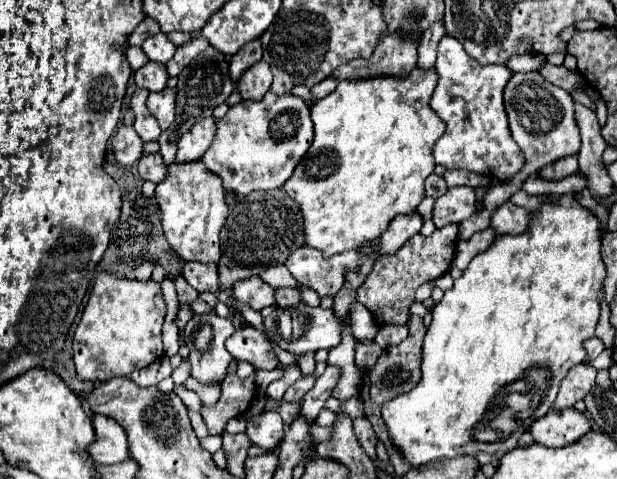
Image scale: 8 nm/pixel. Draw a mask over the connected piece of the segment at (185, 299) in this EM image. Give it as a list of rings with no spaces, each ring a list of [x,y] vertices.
[[[179,274],[179,276],[175,276],[175,278],[171,278],[173,280],[173,284],[175,284],[175,290],[177,290],[177,300],[179,300],[179,306],[191,306],[191,302],[193,300],[197,300],[197,292],[195,292],[195,288],[191,288],[185,280],[183,280],[183,276]]]

